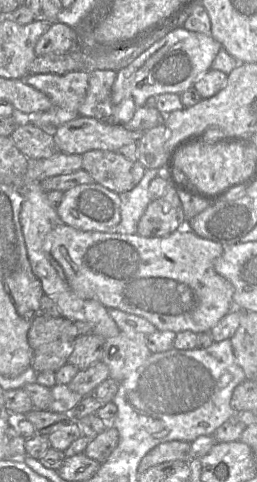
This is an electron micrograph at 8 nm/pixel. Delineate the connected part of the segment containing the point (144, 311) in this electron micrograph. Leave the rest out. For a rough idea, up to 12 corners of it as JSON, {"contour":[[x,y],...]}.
{"contour":[[51,231],[71,290],[157,330],[209,332],[232,308],[225,250]]}

